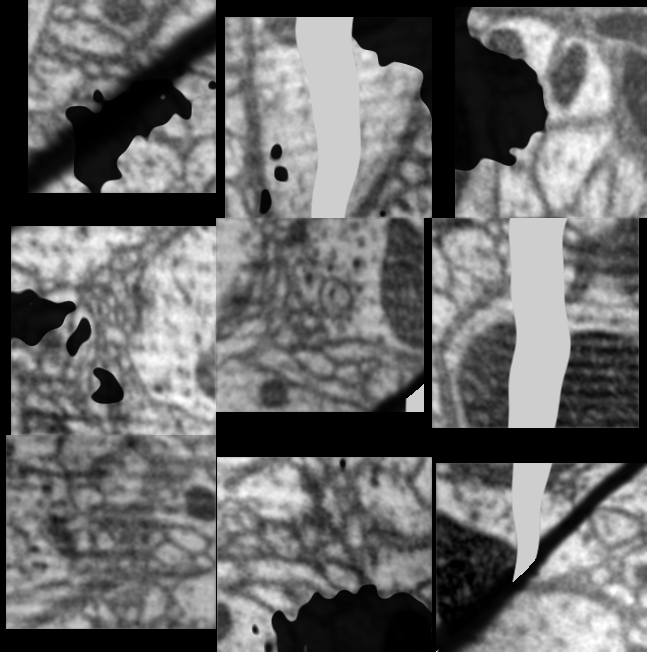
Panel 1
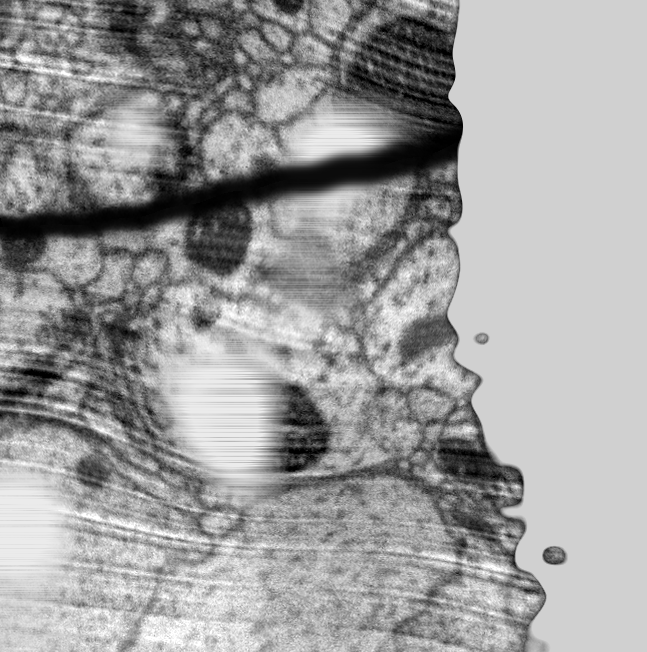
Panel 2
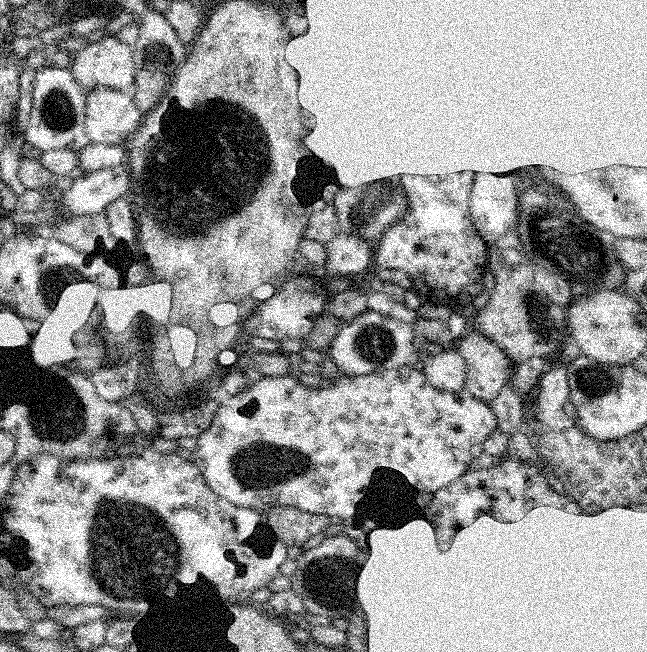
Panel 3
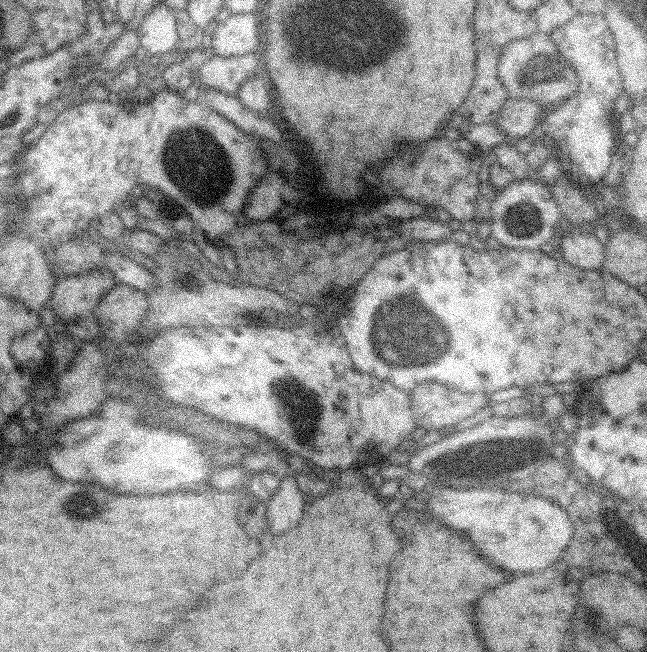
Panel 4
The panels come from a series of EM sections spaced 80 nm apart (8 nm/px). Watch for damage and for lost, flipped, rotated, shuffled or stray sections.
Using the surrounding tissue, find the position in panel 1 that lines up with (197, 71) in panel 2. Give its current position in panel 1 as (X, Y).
(121, 579)

